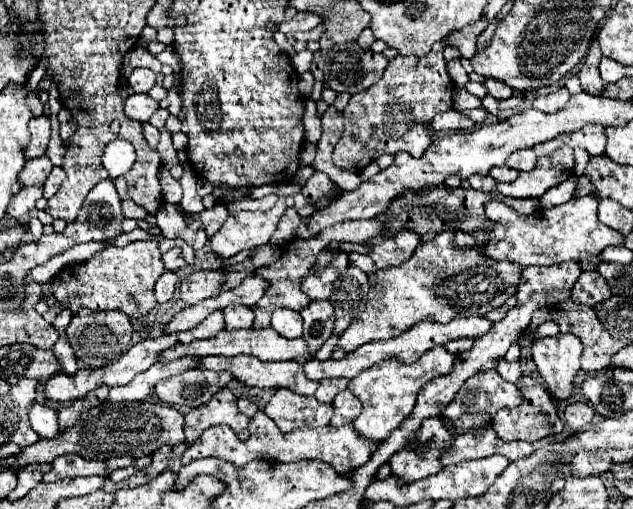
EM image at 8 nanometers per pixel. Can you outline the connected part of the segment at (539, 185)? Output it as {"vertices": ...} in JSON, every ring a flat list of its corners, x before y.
{"vertices":[[563,146,549,156,537,160,533,172,519,172,511,184,497,184,497,192,511,198,541,198,549,188,565,182,573,176,575,156,573,148]]}

